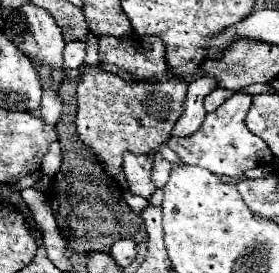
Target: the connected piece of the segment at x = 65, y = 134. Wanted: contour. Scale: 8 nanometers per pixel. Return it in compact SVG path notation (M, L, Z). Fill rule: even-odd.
M72 77L72 79L64 79L60 85L60 97L64 101L64 111L62 111L56 127L58 127L58 143L62 145L64 159L62 159L60 171L52 179L52 185L54 185L52 193L58 193L58 195L48 197L54 217L66 235L68 247L78 255L86 255L92 251L110 251L112 243L116 243L118 239L124 239L124 237L134 239L136 243L146 243L146 233L142 231L144 229L142 219L128 207L116 179L112 179L100 167L94 151L88 149L88 145L84 145L78 139L76 125L74 125L74 119L76 119L74 115L78 109L74 95L76 95L78 83L80 83L80 77ZM66 191L70 191L74 195L60 195Z

